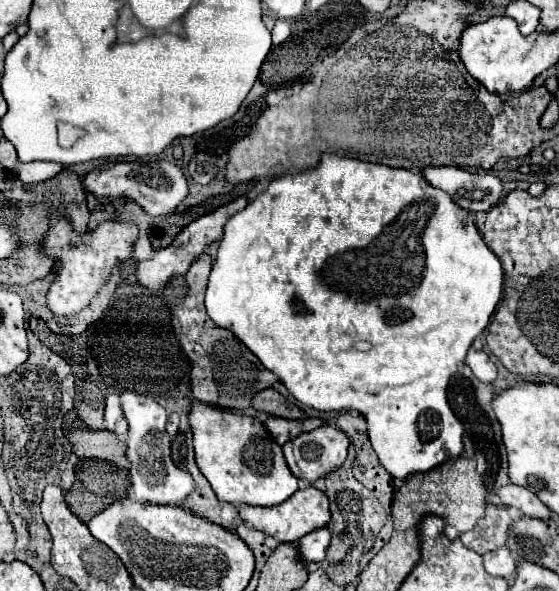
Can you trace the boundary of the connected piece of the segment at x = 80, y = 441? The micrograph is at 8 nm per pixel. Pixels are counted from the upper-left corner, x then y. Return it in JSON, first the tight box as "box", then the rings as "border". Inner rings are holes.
{"box":[62,425,130,467],"border":[[[80,425],[62,427],[80,459],[106,459],[106,463],[114,463],[114,467],[130,467],[130,461],[126,459],[126,443],[112,431],[88,431]]]}

